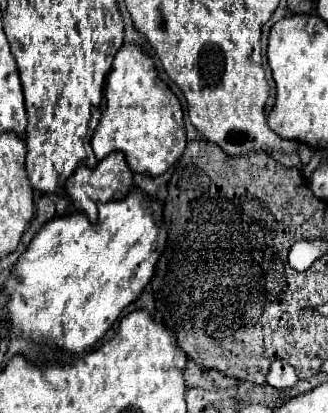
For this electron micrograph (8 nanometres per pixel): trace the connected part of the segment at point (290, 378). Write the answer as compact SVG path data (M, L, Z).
M275 361L271 365L269 375L267 375L267 385L275 389L289 389L289 387L295 387L295 383L297 383L297 377L295 377L293 367L289 367L283 361Z

